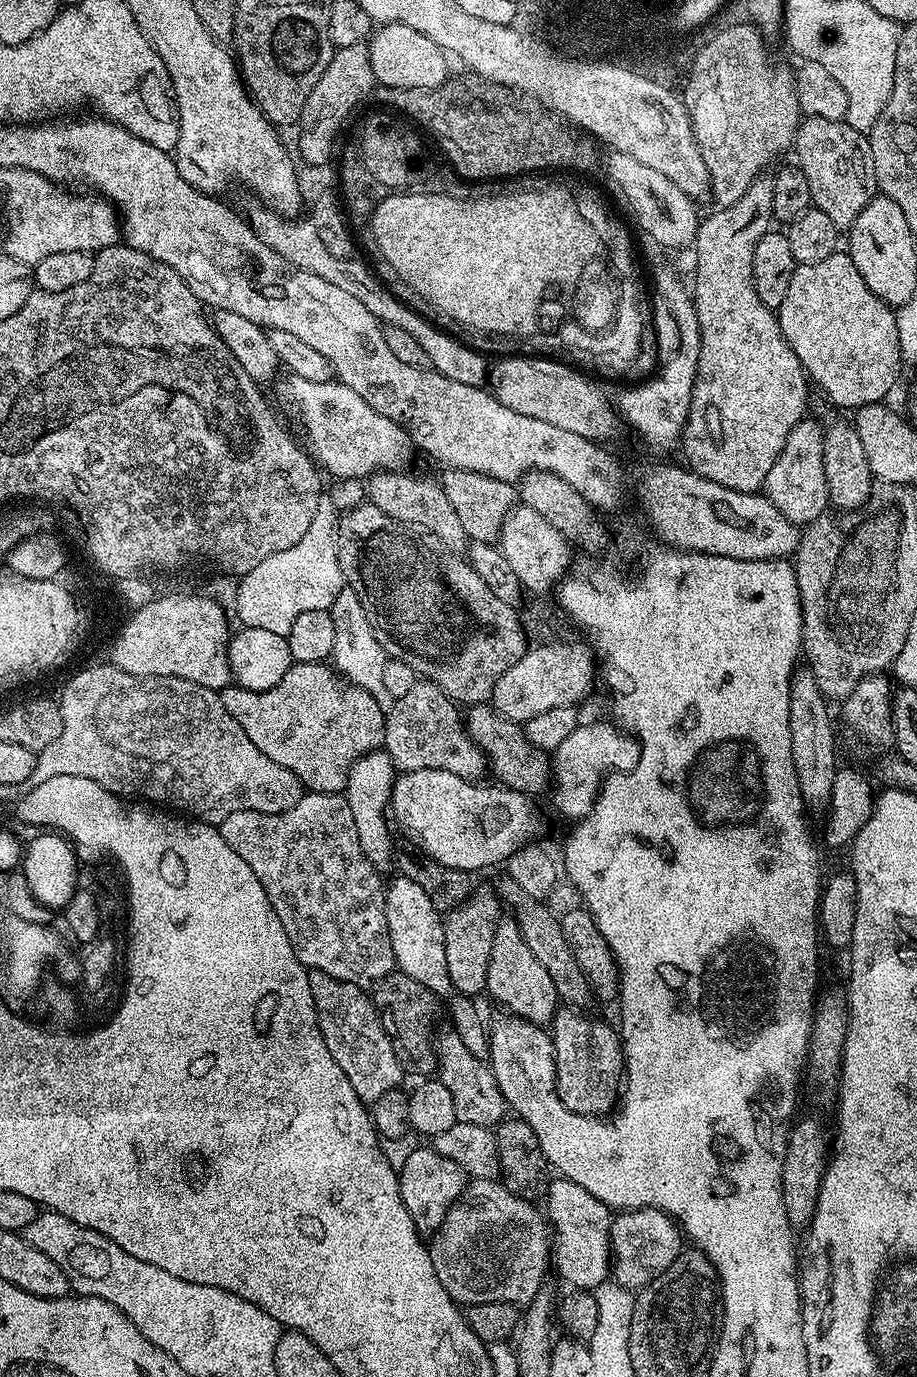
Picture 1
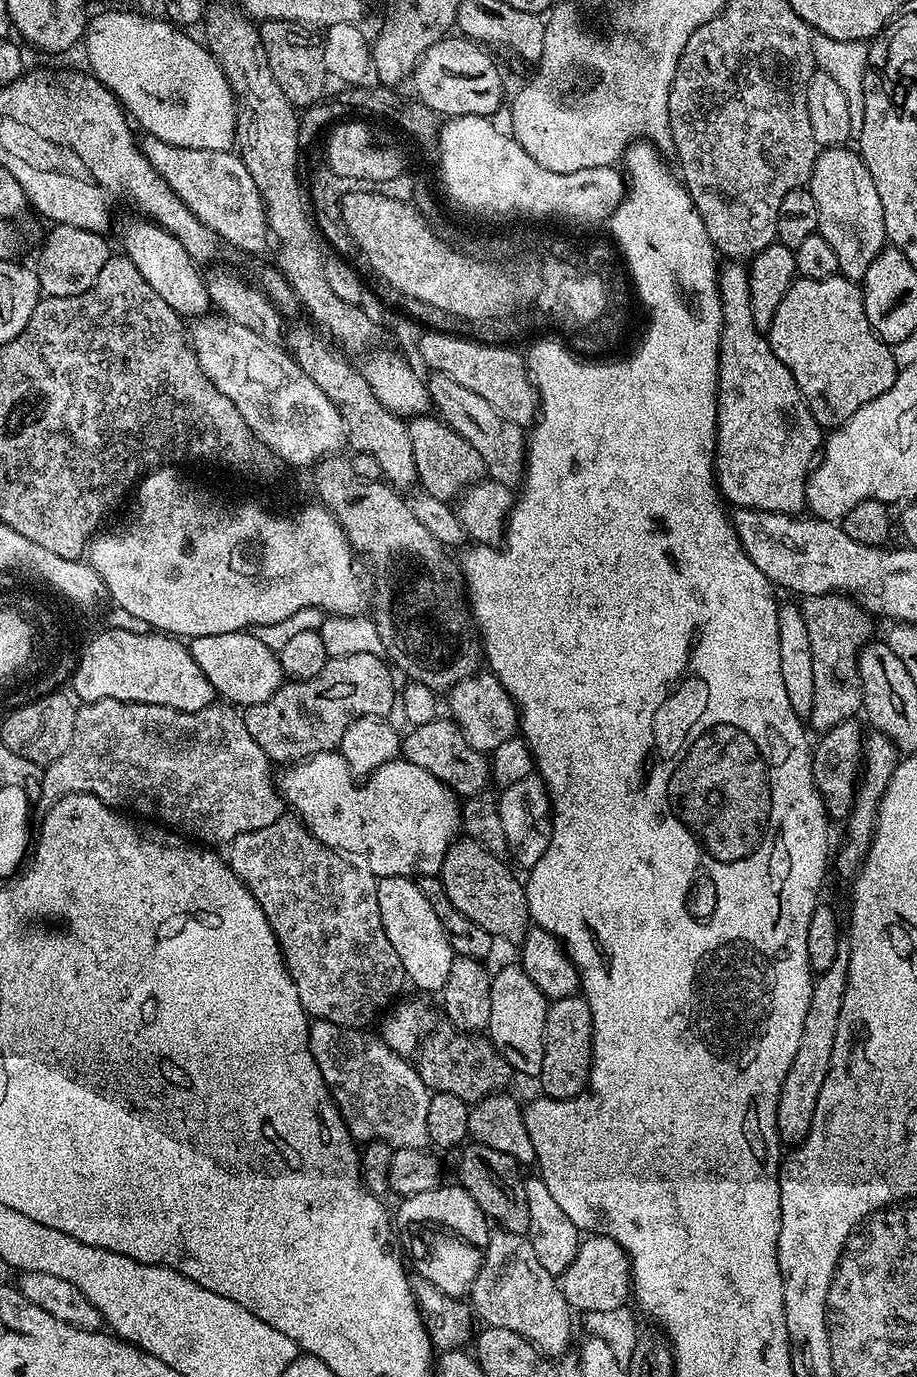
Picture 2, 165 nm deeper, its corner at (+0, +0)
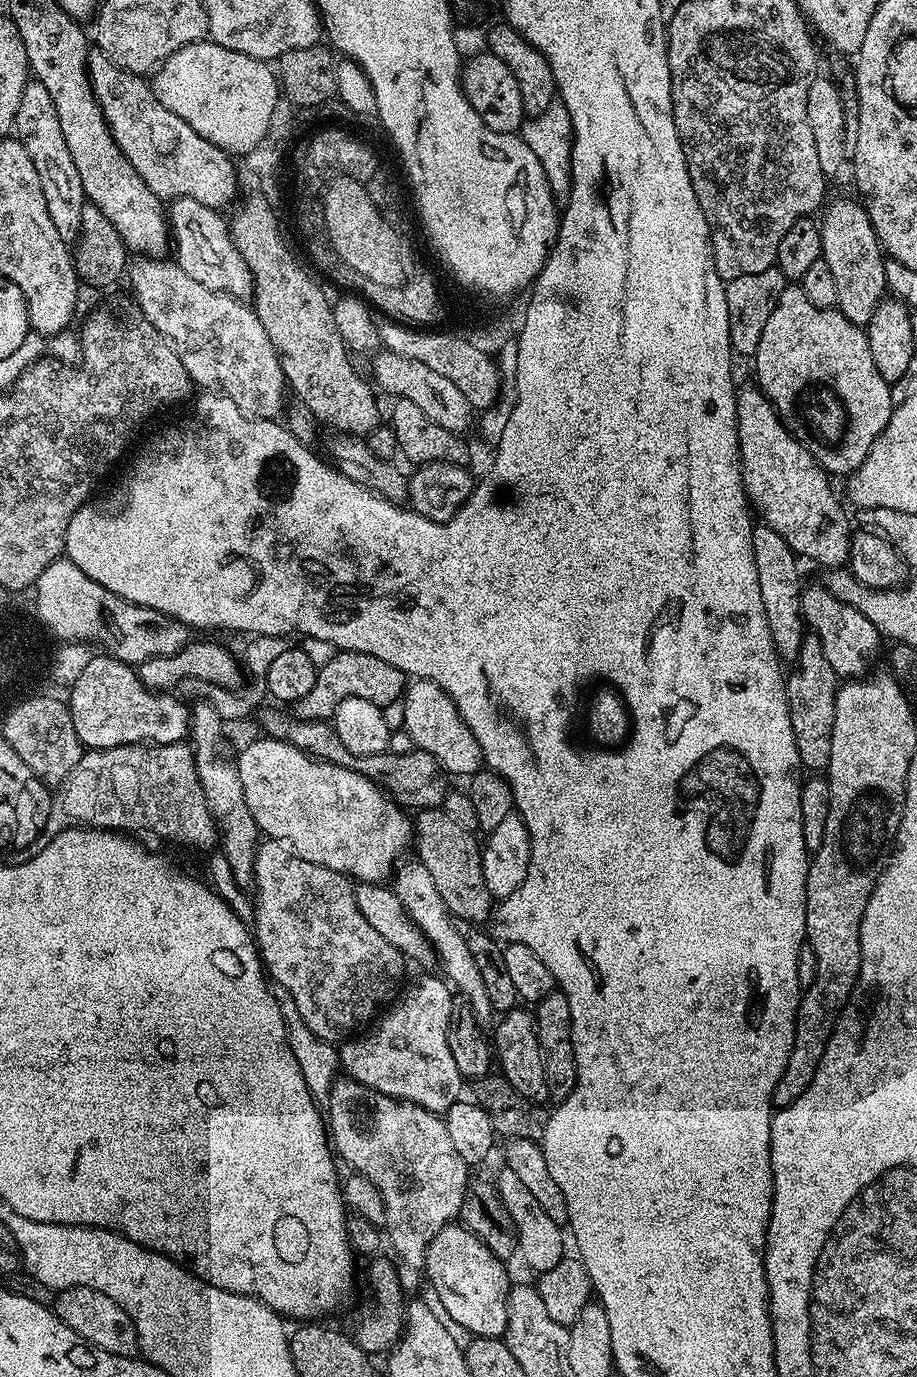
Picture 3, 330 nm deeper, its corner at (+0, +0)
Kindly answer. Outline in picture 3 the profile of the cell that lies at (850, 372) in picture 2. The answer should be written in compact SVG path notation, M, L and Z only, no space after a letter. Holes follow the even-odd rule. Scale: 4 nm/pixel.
M786 286L762 329L762 342L758 342L754 363L756 382L764 395L775 406L788 431L806 446L806 450L810 450L821 468L833 477L841 478L857 472L862 462L866 462L866 454L870 454L882 430L886 430L894 407L893 385L882 378L878 366L874 366L867 331L850 322L839 308L814 306L799 286Z

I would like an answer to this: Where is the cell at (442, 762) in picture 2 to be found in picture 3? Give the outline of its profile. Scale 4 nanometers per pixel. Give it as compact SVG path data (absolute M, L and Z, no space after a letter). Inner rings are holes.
M264 708L260 712L260 728L265 737L281 740L302 750L307 756L315 756L317 760L325 760L331 764L341 764L374 783L383 786L388 795L405 810L421 808L439 808L450 791L449 777L440 763L430 754L419 750L412 752L379 752L369 756L355 756L342 746L342 738L338 738L336 729L331 723L322 720L299 720L291 711L279 712L276 708Z

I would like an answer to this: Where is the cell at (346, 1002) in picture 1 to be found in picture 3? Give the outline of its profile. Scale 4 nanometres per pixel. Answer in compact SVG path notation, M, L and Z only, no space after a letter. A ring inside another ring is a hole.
M337 1078L337 1080L332 1083L332 1089L328 1095L326 1107L328 1107L328 1114L326 1110L326 1127L330 1133L330 1143L335 1155L339 1157L341 1161L344 1159L345 1162L352 1167L351 1171L353 1173L367 1178L378 1190L382 1205L382 1224L386 1229L386 1240L388 1238L389 1242L392 1243L393 1250L397 1252L395 1255L399 1257L401 1261L404 1259L410 1267L419 1269L421 1265L423 1265L424 1255L430 1246L430 1242L434 1238L434 1234L438 1234L438 1230L442 1230L446 1225L453 1223L453 1221L459 1217L460 1207L464 1201L465 1194L468 1192L470 1183L470 1175L468 1176L470 1166L460 1157L458 1150L454 1150L454 1146L450 1142L450 1134L446 1134L446 1126L444 1125L443 1119L441 1119L437 1113L426 1110L417 1104L412 1104L409 1100L402 1100L394 1096L387 1096L381 1092L376 1092L372 1088L368 1088L365 1084L360 1084L351 1078Z

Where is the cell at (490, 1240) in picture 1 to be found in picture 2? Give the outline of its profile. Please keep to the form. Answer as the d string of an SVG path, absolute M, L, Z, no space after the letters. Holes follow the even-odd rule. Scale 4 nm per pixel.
M496 1230L489 1235L488 1246L484 1250L484 1261L480 1267L480 1273L475 1282L472 1283L470 1293L470 1307L477 1317L484 1319L483 1323L490 1328L501 1328L502 1330L514 1330L514 1334L518 1334L522 1338L526 1338L538 1351L544 1353L549 1358L560 1358L569 1351L568 1343L572 1340L572 1316L574 1317L573 1309L568 1307L566 1298L562 1294L557 1277L550 1274L550 1270L546 1270L546 1266L542 1266L542 1262L538 1262L538 1254L534 1254L534 1246L528 1240L527 1235L522 1232L505 1232Z

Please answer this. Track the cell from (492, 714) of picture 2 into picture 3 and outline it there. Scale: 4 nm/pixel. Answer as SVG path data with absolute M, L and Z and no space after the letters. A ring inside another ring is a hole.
M416 678L404 689L404 728L419 751L430 754L449 777L464 776L471 778L475 772L481 771L484 764L484 752L478 746L474 734L470 734L470 726L456 712L454 702L446 694L442 686L427 678Z

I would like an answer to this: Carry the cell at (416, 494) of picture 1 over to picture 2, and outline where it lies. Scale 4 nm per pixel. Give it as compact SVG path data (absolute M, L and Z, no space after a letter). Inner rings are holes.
M289 327L286 332L286 346L298 366L302 366L302 370L310 374L310 378L314 378L326 398L330 398L330 402L334 402L334 406L339 408L344 417L344 431L350 448L352 444L351 451L374 454L374 462L382 466L383 479L395 489L404 490L407 484L415 485L418 477L414 466L414 446L410 442L407 423L386 410L386 406L378 402L370 382L366 382L363 371L339 356L331 348L333 345L315 327L312 328Z

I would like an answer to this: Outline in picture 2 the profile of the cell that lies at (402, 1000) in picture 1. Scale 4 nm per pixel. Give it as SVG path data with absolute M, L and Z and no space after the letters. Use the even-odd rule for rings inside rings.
M451 1026L443 1027L423 1037L422 1047L414 1060L414 1067L429 1092L454 1094L454 1098L462 1098L471 1106L509 1087L507 1084L514 1079L512 1067L502 1054L498 1054L487 1035L465 1034Z

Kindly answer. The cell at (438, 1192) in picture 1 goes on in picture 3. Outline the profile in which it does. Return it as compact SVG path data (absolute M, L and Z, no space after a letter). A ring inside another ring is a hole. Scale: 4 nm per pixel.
M453 1222L438 1230L426 1250L422 1268L428 1271L428 1280L440 1299L442 1312L444 1307L443 1315L457 1329L465 1328L473 1337L503 1337L510 1287L508 1272L504 1269L507 1267L505 1261L496 1257L469 1228Z

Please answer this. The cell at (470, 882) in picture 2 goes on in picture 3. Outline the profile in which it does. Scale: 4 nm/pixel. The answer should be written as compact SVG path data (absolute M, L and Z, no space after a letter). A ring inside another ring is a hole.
M443 807L421 808L414 816L414 848L420 851L419 863L430 870L442 902L446 902L449 912L460 922L487 921L494 911L494 897L486 888L486 878L482 874L482 848L467 828L458 826L446 814Z

